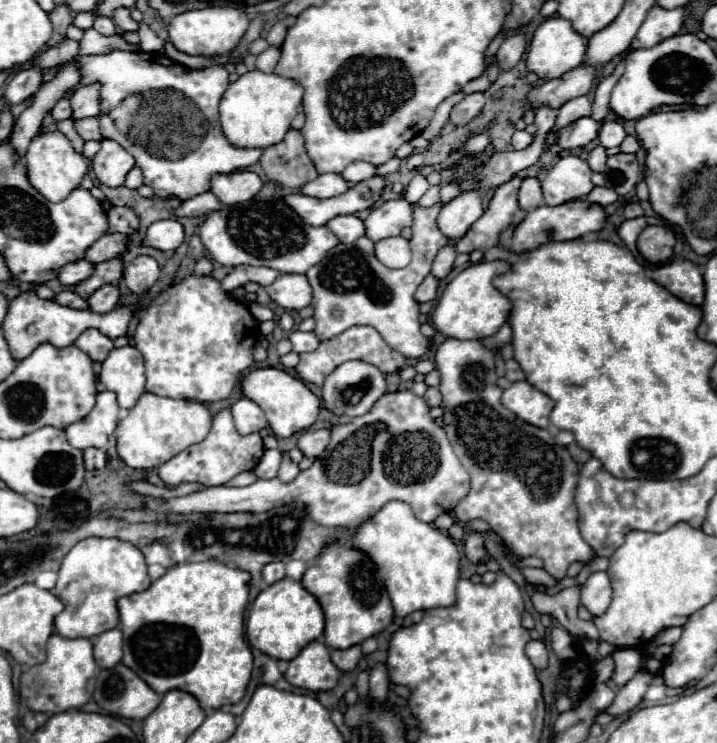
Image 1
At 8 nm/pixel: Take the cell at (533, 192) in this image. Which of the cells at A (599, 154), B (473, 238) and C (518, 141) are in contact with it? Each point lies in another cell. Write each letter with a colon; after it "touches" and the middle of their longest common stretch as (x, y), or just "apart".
A: apart
B: touches (517, 196)
C: apart

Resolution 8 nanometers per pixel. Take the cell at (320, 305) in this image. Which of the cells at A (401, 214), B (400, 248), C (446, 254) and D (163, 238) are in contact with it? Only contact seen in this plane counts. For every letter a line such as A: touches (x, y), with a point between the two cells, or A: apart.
A: touches (412, 216)
B: touches (392, 267)
C: touches (437, 253)
D: apart

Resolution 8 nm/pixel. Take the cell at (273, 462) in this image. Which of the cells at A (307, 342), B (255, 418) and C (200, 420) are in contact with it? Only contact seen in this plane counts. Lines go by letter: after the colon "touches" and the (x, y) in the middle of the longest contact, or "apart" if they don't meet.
A: apart
B: apart
C: apart

